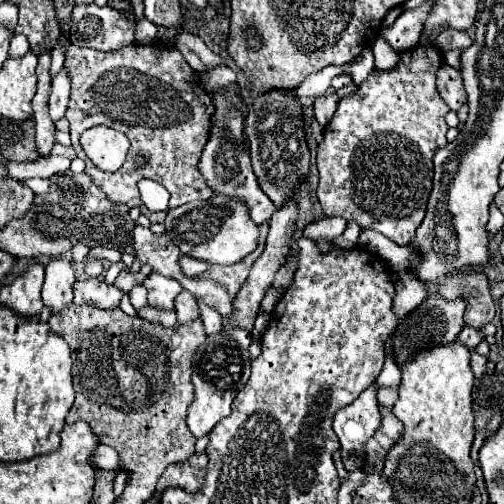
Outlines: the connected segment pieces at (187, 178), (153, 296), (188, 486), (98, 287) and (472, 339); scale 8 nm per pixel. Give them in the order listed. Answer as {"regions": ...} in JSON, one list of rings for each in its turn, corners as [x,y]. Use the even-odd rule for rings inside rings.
{"regions":[[[[70,43],[66,51],[66,71],[72,77],[72,93],[66,111],[72,147],[76,149],[76,155],[86,161],[86,173],[94,177],[94,183],[108,195],[108,199],[114,203],[126,203],[130,209],[140,207],[142,215],[152,223],[164,223],[166,211],[152,213],[142,203],[138,181],[144,177],[166,187],[170,193],[170,209],[190,201],[210,199],[214,193],[206,185],[204,177],[200,177],[198,161],[210,135],[212,95],[192,79],[192,69],[182,53],[176,47],[162,47],[158,43],[134,43],[132,47],[114,53],[80,49]],[[84,109],[88,109],[90,115],[84,115]],[[94,125],[112,127],[130,139],[132,159],[128,159],[116,173],[100,171],[84,155],[78,143],[80,133]],[[138,153],[144,153],[148,159],[142,169],[134,165],[134,157]]],[[[156,271],[144,279],[144,287],[148,289],[148,303],[158,309],[174,309],[174,299],[182,291],[182,285],[176,279],[162,277]]],[[[194,453],[192,459],[186,459],[184,463],[172,463],[170,467],[164,469],[164,475],[160,475],[156,495],[162,495],[168,487],[182,487],[186,491],[202,489],[206,465],[208,465],[206,453]]],[[[84,279],[76,281],[74,287],[74,303],[76,305],[94,305],[98,309],[114,309],[122,299],[122,291],[114,285],[106,285],[100,279]]],[[[464,327],[462,329],[462,333],[458,335],[458,341],[462,341],[466,347],[470,347],[470,349],[474,349],[480,341],[484,339],[484,335],[480,333],[480,329],[474,329],[474,327]]]]}

